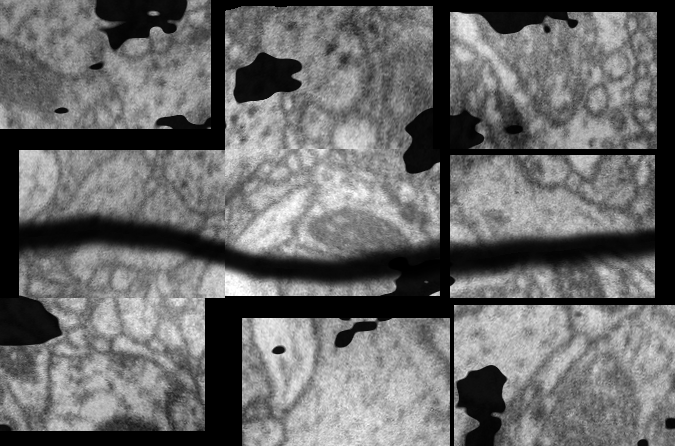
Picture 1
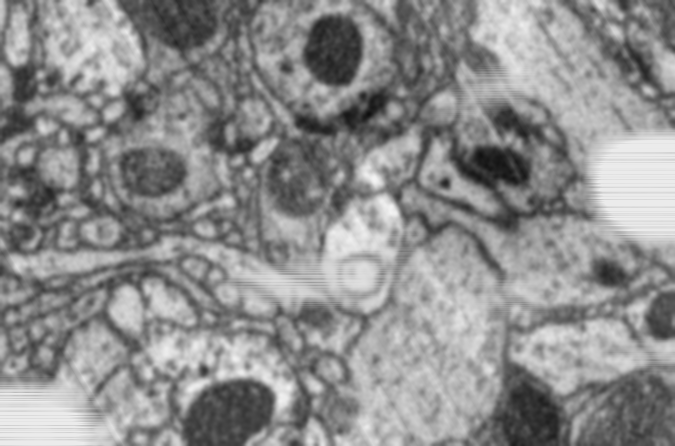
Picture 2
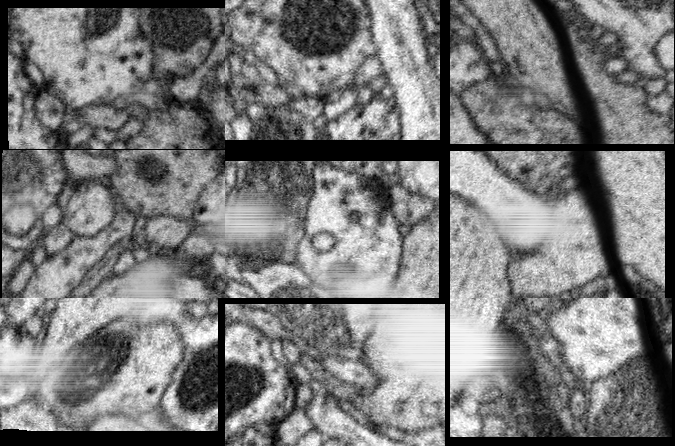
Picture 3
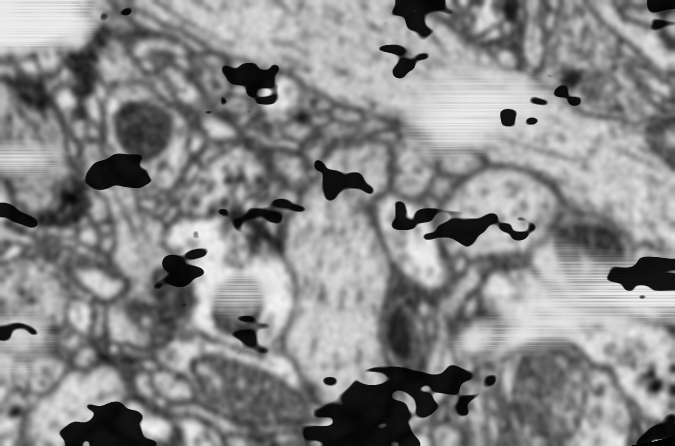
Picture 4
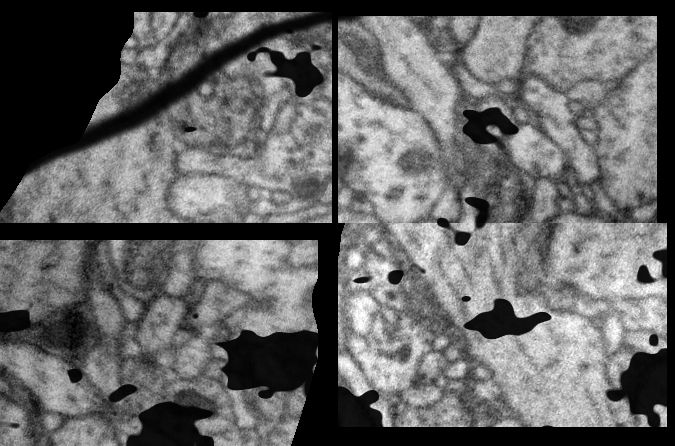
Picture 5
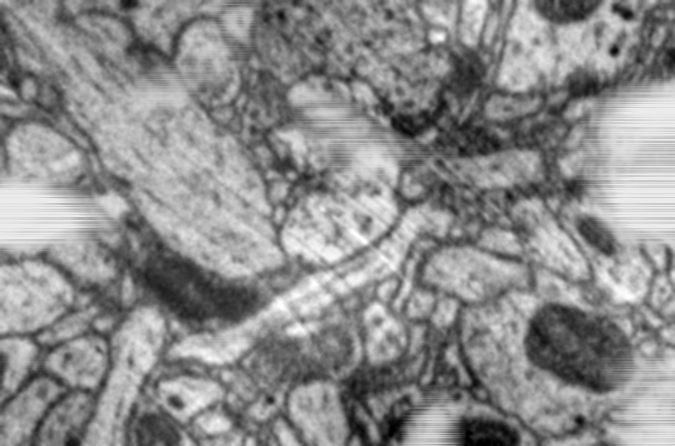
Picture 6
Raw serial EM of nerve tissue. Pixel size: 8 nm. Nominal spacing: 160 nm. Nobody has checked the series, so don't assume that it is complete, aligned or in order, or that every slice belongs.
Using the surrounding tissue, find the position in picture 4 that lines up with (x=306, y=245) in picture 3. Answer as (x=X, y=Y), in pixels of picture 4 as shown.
(x=198, y=314)

